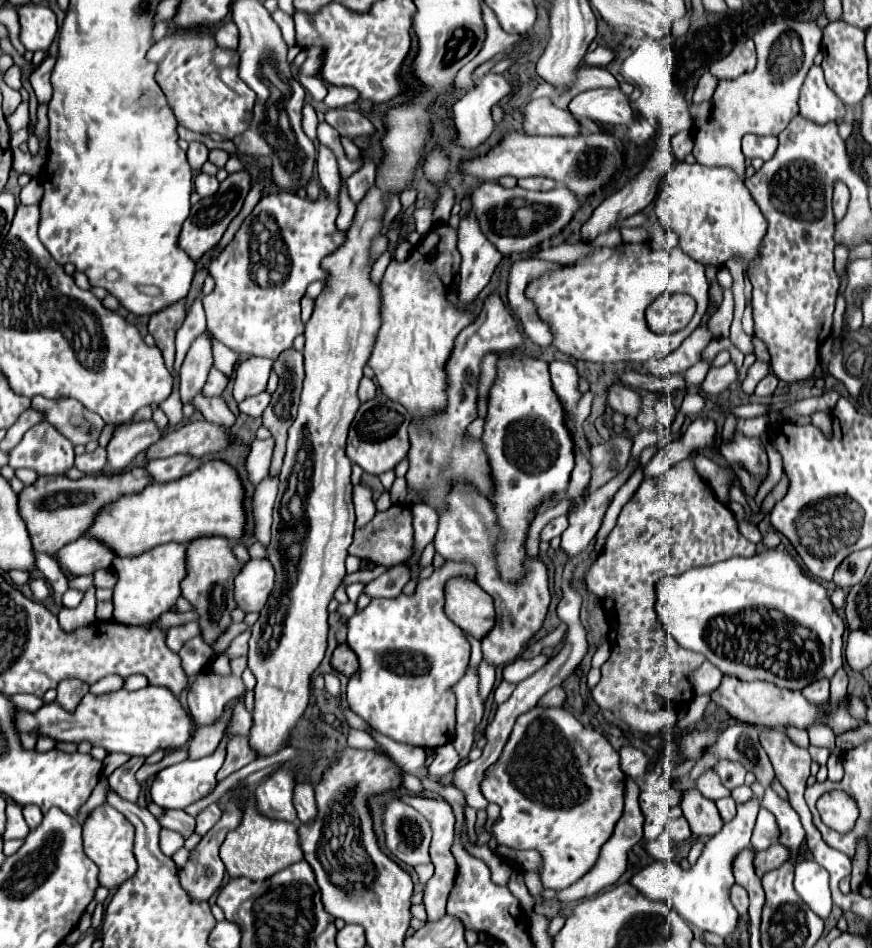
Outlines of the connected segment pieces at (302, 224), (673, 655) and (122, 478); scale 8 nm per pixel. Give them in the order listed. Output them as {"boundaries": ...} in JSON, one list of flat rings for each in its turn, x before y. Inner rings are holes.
{"boundaries":[[[320,145,320,149,317,150,316,172,327,194,326,199,310,203,295,193,286,191,262,196,254,211,244,219,242,227,238,229,230,245,210,265,210,275,214,277,216,287,210,295,202,297,208,329,220,343,242,355,242,359,252,355,276,359,282,351,292,347,294,339,304,331,304,323,300,321,300,299,306,293,306,287,312,281,328,279,328,271,322,269,322,259,344,245,346,231,340,231,336,227,336,217,340,213,338,193,342,189,342,179,338,173,334,153,324,145]],[[692,457,676,463,658,479,648,479,640,485,634,497,622,507,616,527,606,537,604,549,588,571,586,585,604,601,604,613,608,621,608,641,612,647,610,659,602,665,602,677,596,687,590,689,592,699,602,707,610,709,616,703,632,703,644,711,658,711,666,705,680,707,692,701,694,691,688,681,690,673,704,663,704,655,680,647,666,631,660,627,656,617,656,583,666,575,680,575,690,567,714,565,718,561,732,559,736,555,756,555,756,545,744,539,738,531,736,519,726,505,722,505,708,483,698,475]],[[132,469,116,477,86,475,78,481,68,479,64,475,46,475,38,477,36,483,24,487,18,493,18,511,26,523,34,551,54,557,60,547,84,535,100,507,104,507,110,501,116,501,120,495,142,491,148,483,152,483,152,479,148,477,146,469]]]}

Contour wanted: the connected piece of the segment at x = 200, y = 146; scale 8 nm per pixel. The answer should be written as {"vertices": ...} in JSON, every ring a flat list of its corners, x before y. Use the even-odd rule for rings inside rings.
{"vertices":[[192,141,188,147,188,163,194,171,200,171,202,165,208,161,208,147,200,141]]}

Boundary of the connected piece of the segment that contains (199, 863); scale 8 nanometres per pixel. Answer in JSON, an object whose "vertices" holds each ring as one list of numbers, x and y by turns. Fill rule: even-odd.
{"vertices":[[238,783,238,785,234,787,234,795,232,795,232,799,230,799,230,803,228,803,228,807,226,807,222,819,202,837,200,845,190,853,188,863,186,863,186,865,182,867,182,871,180,871,180,883,182,883,182,887,188,891,188,895,190,895,192,899,208,901,210,895,212,895,212,893,220,887,220,883,222,883,222,877,224,877,224,863,222,863,218,851,220,851,220,845,222,845,224,839,226,839,226,833,232,831,232,829,236,829,236,827,240,825,240,821,242,821,242,803,244,803,244,799,246,799,244,791,246,791,246,785,242,785,242,783]]}

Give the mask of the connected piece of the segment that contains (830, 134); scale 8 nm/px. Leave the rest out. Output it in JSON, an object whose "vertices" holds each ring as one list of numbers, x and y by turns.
{"vertices":[[802,115,792,119,792,123,778,135,776,155,766,161,760,171,746,179,746,187,768,219,768,233,760,247,760,259,752,263,750,273,754,287,754,335,768,347,772,373,786,383,808,379,814,373,818,365,818,347,832,333,832,313,840,287,840,279,834,271,835,219,830,205,836,181,854,181,854,171,850,167,846,147,838,135,836,123,832,121,818,125,810,119,804,119]]}

